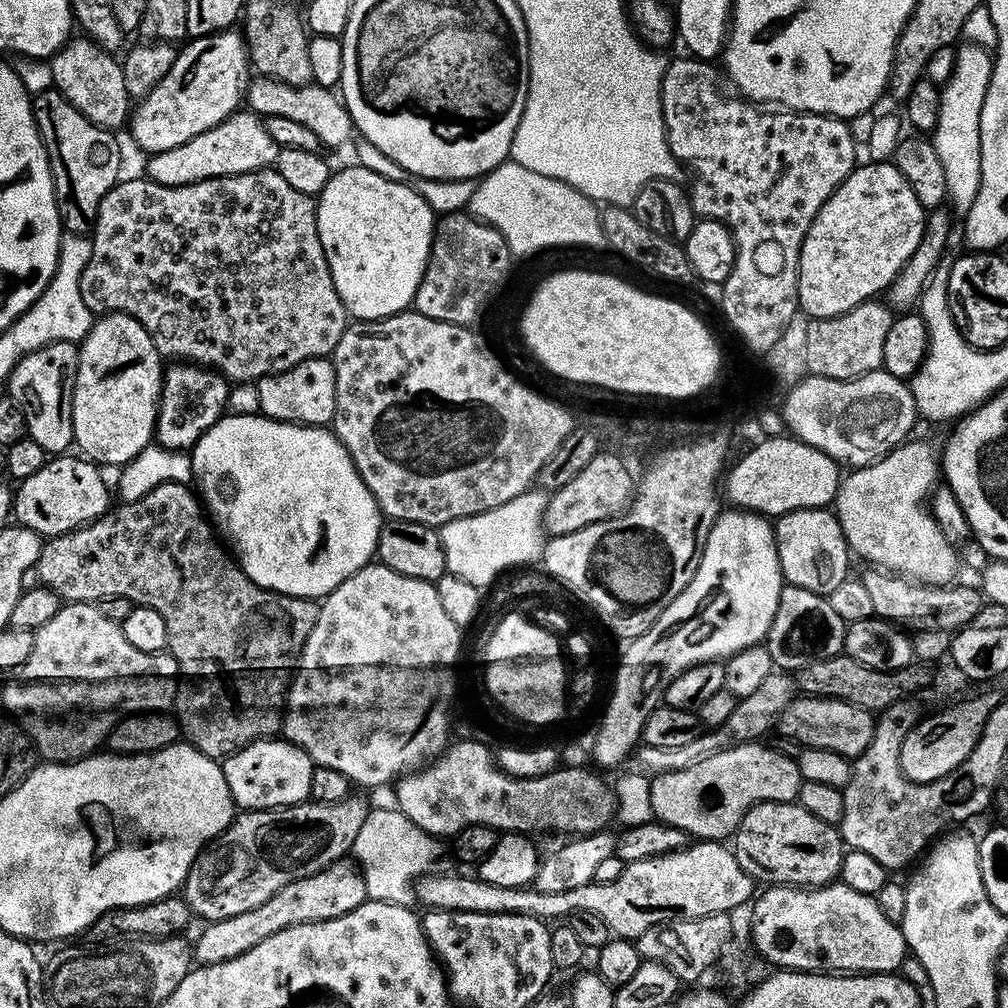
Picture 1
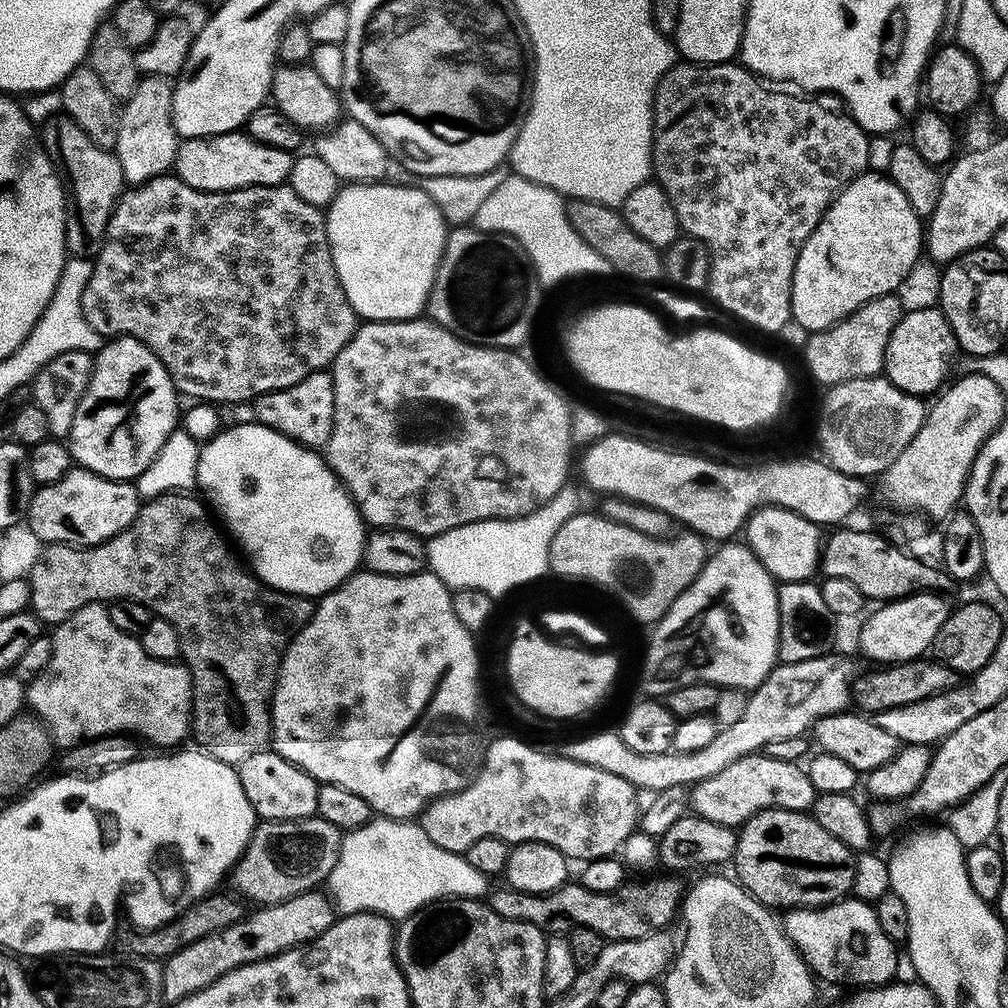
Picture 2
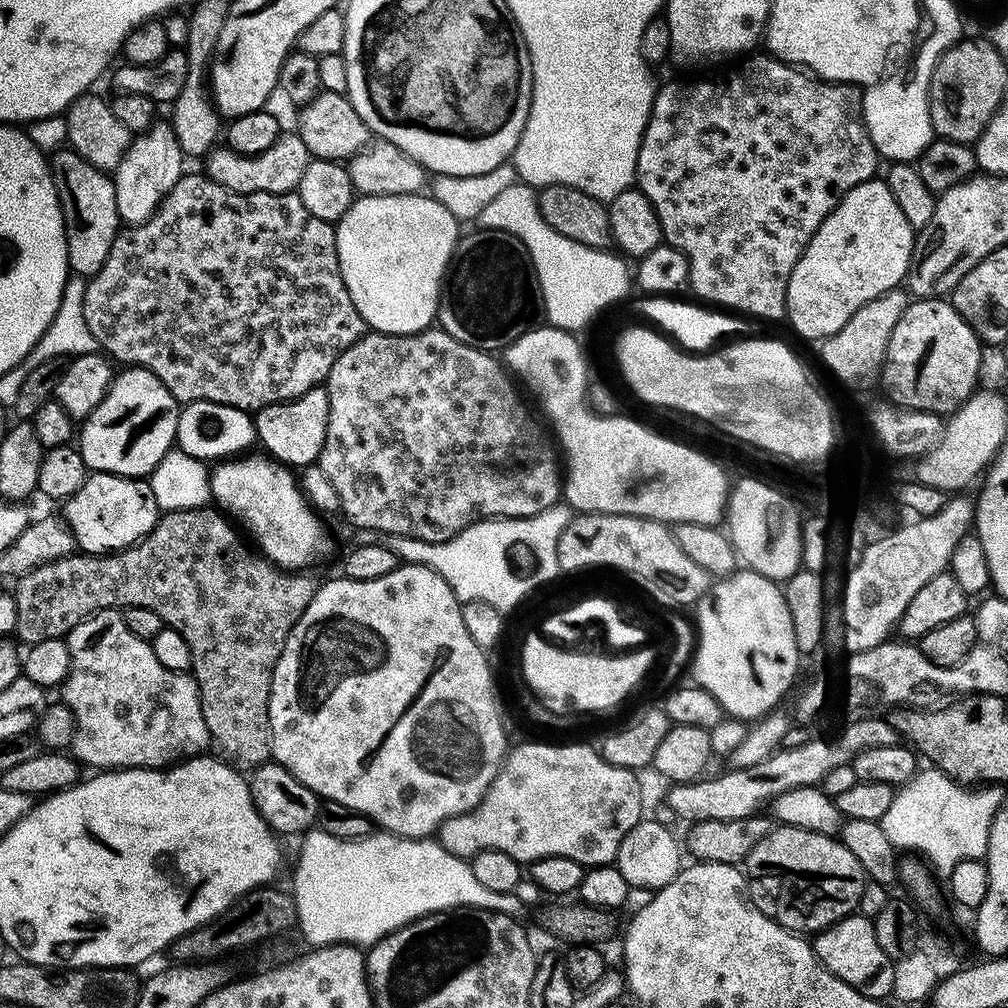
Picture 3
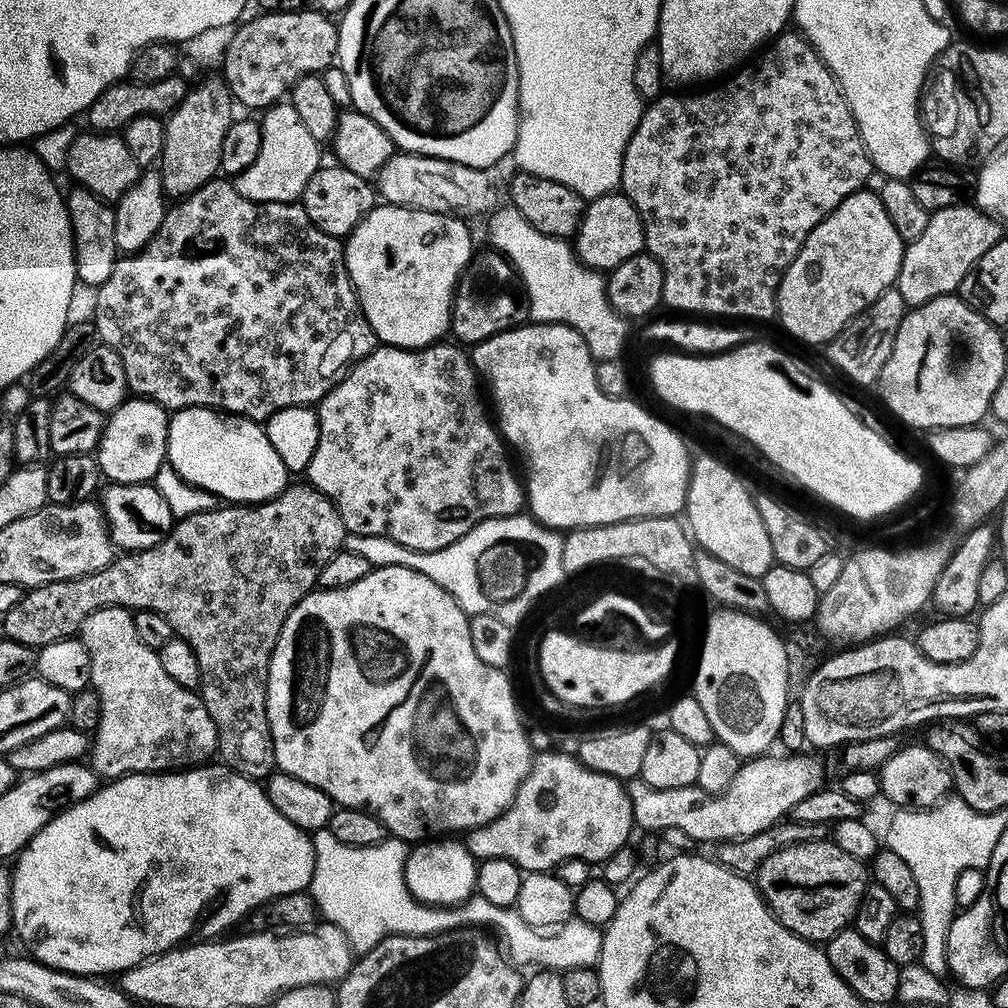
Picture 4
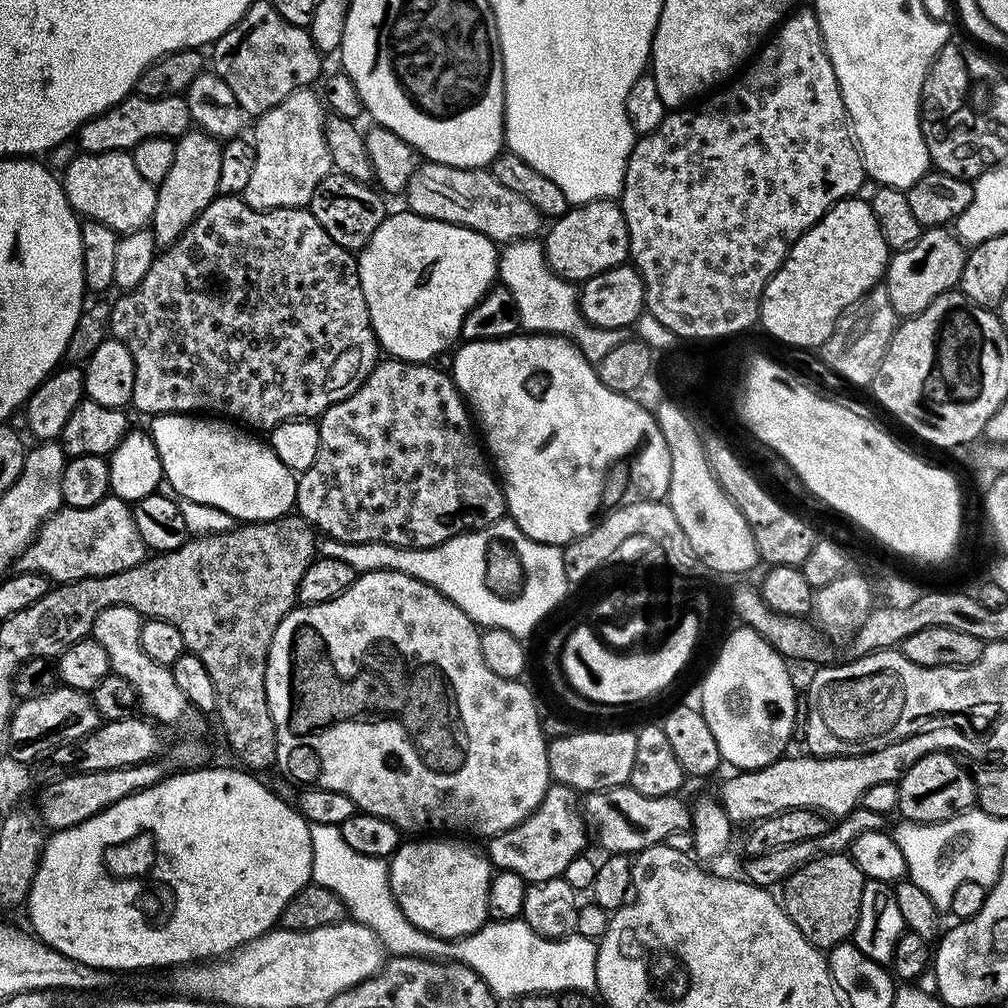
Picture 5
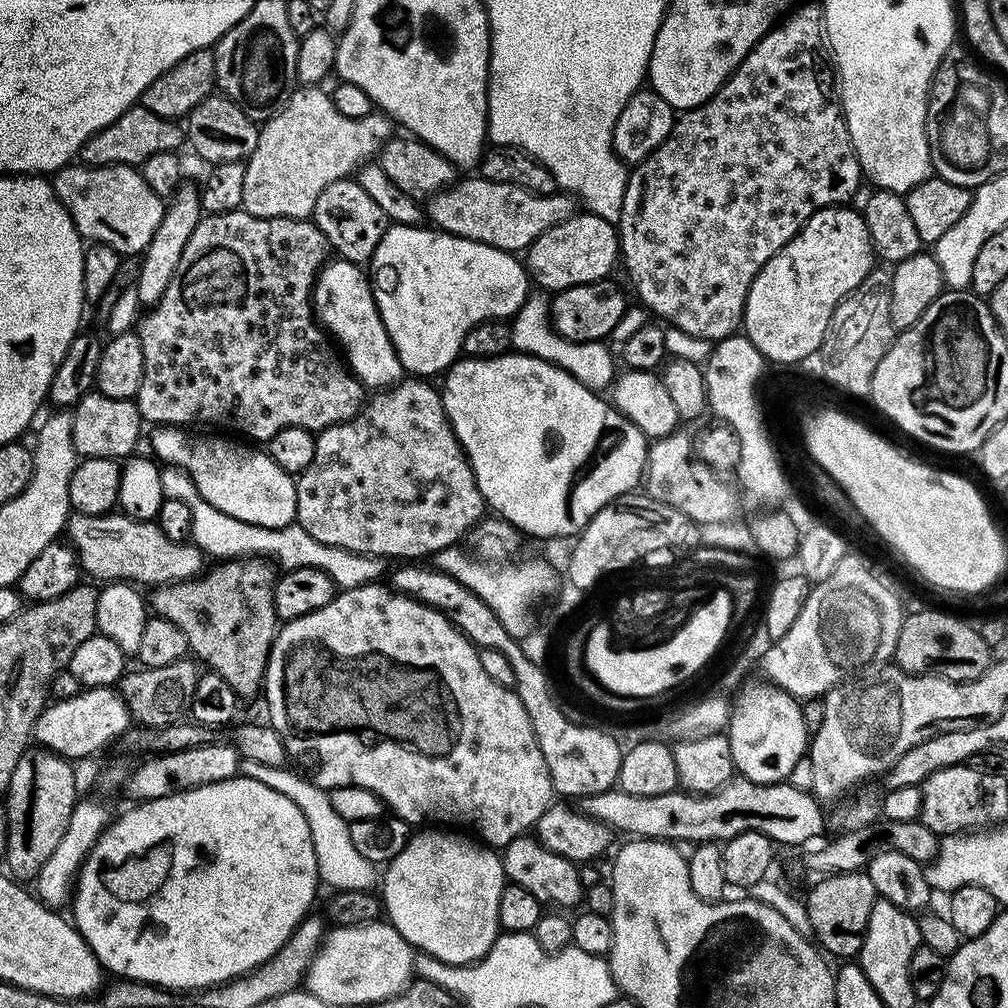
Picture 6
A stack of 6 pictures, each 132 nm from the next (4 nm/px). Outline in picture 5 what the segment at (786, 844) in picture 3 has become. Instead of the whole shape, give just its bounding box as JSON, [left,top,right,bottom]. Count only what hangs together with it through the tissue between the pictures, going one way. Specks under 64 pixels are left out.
[782,855,865,950]

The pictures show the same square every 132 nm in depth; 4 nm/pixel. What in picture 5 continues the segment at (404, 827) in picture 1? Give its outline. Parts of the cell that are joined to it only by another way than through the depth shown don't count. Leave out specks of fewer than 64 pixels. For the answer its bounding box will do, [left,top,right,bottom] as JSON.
[309,824,597,998]

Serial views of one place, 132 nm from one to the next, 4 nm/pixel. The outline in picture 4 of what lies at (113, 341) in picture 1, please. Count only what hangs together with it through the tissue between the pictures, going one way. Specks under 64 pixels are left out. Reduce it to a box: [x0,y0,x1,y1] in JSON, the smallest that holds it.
[98,398,170,484]

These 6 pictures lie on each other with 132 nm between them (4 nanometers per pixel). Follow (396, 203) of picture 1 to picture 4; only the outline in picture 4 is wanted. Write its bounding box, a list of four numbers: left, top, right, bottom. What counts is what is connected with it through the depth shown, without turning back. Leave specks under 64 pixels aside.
[344,203,474,348]

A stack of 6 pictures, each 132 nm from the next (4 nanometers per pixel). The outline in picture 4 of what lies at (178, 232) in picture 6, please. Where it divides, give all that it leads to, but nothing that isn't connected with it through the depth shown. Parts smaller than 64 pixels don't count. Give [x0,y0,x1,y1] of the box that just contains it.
[158,75,234,197]

